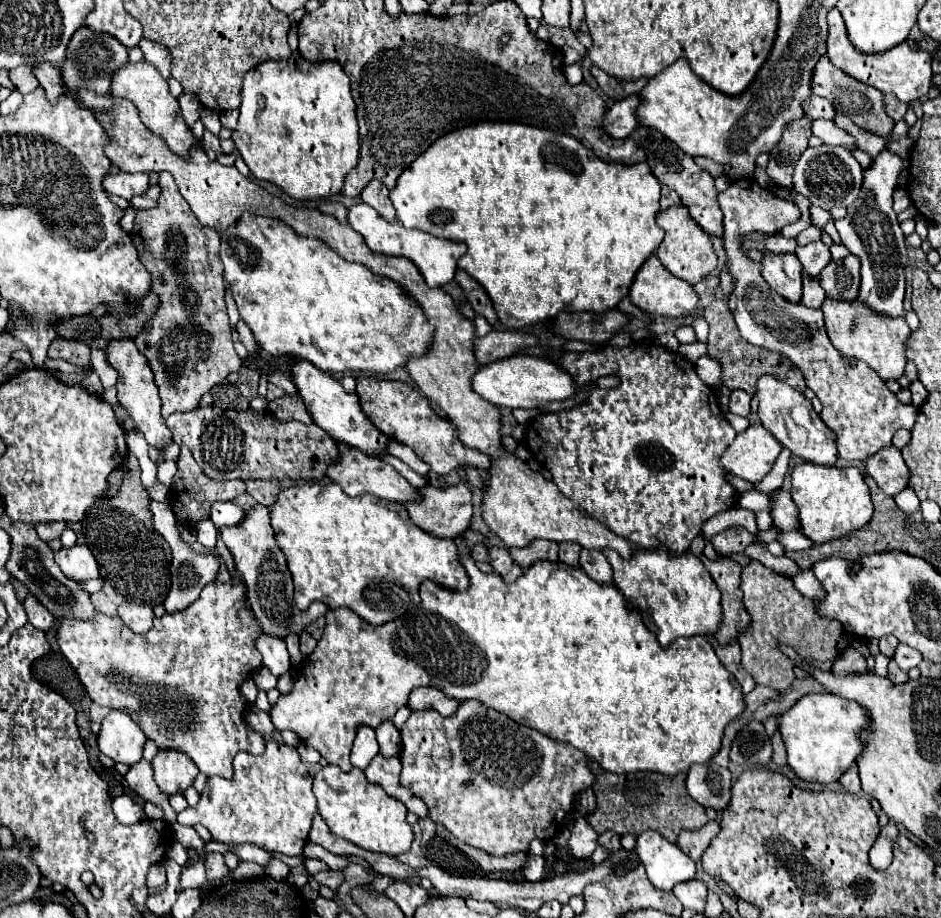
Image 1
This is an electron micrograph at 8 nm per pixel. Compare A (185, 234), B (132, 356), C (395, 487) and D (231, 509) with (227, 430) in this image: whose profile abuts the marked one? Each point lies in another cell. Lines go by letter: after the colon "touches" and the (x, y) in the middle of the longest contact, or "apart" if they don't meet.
A: touches (181, 411)
B: touches (168, 428)
C: touches (330, 463)
D: apart

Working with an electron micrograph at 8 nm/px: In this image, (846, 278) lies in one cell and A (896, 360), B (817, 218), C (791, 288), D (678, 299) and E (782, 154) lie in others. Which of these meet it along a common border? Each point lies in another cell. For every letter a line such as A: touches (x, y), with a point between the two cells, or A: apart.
A: touches (839, 300)
B: apart
C: apart
D: apart
E: apart

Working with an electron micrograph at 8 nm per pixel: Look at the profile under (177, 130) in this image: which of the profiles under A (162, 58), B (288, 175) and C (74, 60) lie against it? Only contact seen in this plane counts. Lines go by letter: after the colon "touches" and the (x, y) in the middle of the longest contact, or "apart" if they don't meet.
A: touches (156, 69)
B: apart
C: touches (113, 72)

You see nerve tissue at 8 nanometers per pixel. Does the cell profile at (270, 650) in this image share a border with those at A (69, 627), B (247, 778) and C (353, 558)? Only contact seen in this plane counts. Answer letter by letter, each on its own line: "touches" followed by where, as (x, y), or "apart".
A: touches (258, 649)
B: apart
C: apart

